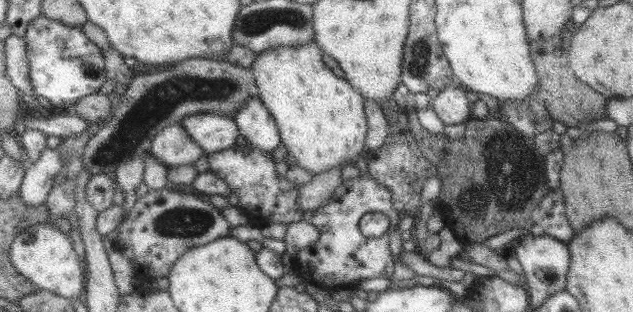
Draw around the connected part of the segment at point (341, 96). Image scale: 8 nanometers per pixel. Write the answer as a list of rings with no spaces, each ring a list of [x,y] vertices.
[[[315,41],[295,47],[276,45],[256,54],[250,65],[259,100],[275,121],[280,143],[287,150],[287,156],[295,159],[297,166],[311,174],[332,168],[341,169],[347,164],[353,164],[357,155],[364,153],[367,132],[364,98],[344,78],[336,76],[321,61],[321,52],[322,49]]]

